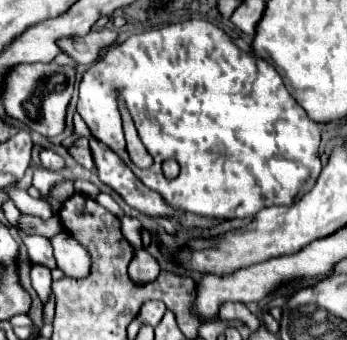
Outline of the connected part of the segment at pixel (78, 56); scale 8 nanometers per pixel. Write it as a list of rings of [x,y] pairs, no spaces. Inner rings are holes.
[[[104,27],[100,31],[90,31],[88,35],[76,35],[76,37],[64,37],[58,41],[58,47],[62,53],[72,57],[78,65],[92,65],[100,59],[100,51],[108,49],[112,43],[116,43],[118,31]]]

